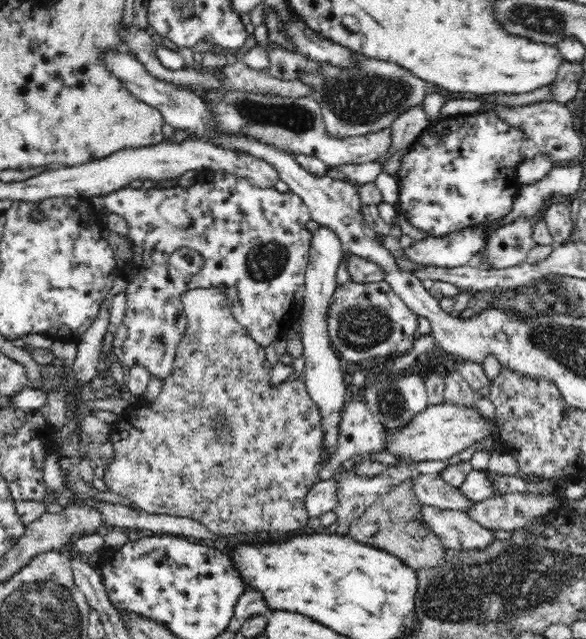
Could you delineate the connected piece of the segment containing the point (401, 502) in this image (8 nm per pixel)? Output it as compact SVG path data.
M408 478L390 493L381 496L371 507L348 527L348 537L363 544L388 552L402 560L413 570L420 567L440 567L444 561L445 547L436 534L422 522L419 500L410 492L412 480Z

